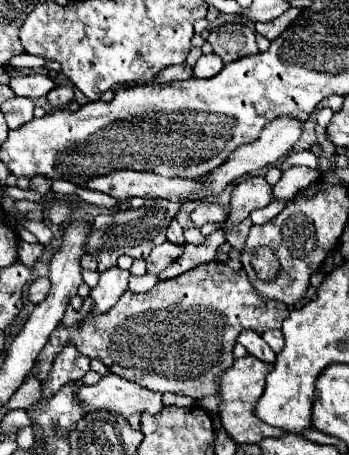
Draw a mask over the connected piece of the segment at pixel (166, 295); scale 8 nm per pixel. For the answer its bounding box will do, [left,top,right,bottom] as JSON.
[38,261,288,399]

